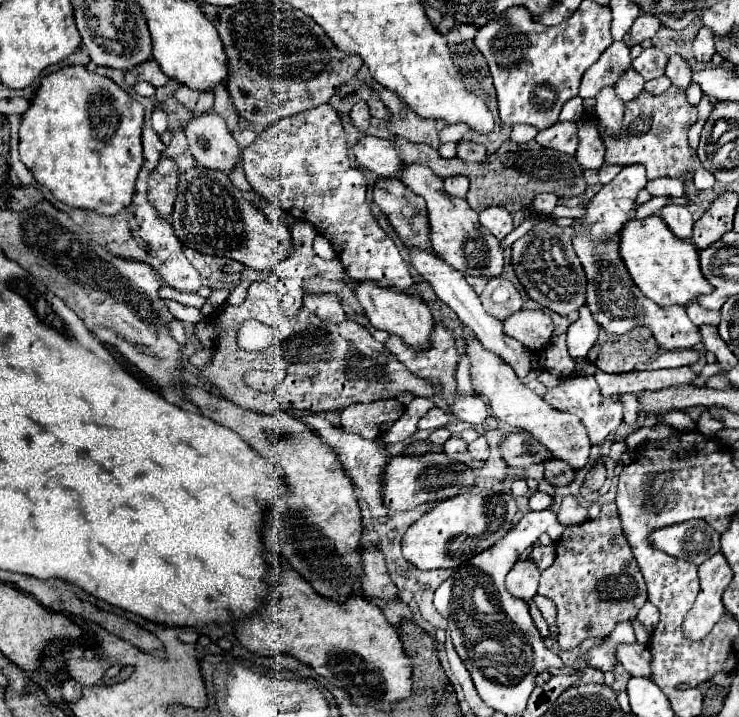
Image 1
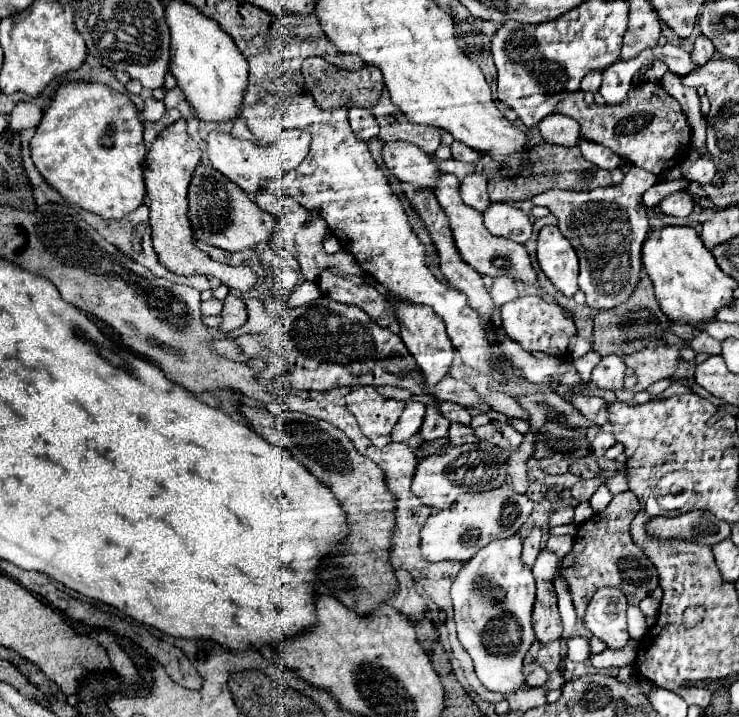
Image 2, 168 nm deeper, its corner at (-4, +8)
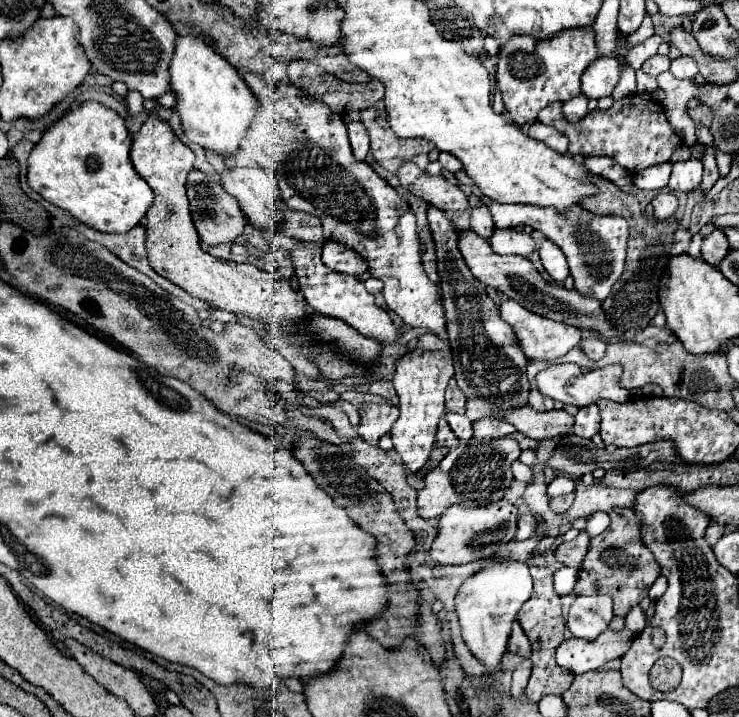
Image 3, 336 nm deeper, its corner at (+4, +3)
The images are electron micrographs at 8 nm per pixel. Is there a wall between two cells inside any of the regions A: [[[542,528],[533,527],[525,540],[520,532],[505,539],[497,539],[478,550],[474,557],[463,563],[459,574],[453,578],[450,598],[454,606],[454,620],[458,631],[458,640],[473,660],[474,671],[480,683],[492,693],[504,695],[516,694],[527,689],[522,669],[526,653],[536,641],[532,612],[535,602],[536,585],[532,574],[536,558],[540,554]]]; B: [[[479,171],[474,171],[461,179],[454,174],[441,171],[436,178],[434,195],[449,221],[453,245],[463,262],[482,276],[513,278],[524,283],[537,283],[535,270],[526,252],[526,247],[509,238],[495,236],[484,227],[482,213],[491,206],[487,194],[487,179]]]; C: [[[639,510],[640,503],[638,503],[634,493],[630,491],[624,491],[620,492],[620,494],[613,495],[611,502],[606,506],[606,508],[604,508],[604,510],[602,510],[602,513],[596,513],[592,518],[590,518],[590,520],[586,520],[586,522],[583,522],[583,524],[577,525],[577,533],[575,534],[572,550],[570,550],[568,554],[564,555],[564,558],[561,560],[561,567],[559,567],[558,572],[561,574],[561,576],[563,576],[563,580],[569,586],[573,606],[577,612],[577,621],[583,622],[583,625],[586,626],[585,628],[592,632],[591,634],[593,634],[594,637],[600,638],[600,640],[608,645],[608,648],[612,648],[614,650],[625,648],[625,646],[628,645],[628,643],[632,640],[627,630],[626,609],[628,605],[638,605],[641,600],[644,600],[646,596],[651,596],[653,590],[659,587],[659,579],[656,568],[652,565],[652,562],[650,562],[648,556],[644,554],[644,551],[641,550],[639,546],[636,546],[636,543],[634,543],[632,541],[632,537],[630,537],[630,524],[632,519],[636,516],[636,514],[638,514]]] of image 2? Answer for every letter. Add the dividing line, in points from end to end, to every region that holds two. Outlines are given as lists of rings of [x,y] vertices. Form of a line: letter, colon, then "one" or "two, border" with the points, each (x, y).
A: two, border (523, 540), (520, 560), (531, 571)
B: two, border (459, 179), (457, 190), (459, 195), (466, 203), (481, 213)
C: two, border (628, 604), (619, 589), (603, 587), (587, 604), (582, 621)

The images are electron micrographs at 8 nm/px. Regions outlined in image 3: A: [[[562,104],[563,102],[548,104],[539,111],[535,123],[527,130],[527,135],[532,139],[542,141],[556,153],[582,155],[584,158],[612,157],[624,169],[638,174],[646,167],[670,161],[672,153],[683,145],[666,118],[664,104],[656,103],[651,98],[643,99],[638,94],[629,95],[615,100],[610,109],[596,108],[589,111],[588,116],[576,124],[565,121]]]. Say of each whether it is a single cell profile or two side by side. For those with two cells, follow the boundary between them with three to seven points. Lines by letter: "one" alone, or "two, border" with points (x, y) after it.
A: two, border (535, 122), (548, 124), (558, 130), (568, 141), (567, 153)

